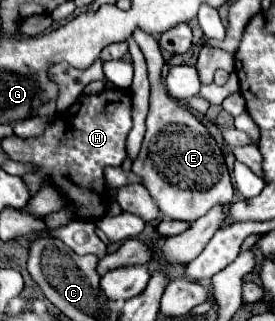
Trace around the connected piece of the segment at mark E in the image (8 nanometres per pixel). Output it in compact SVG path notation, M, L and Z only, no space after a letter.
M135 31L133 39L145 55L151 83L151 101L145 121L147 131L141 151L133 161L133 173L143 179L143 185L157 203L161 215L175 221L193 223L215 205L227 207L231 203L233 185L229 179L229 171L225 167L221 149L201 125L201 121L189 109L183 109L175 99L167 95L165 85L161 81L165 59L155 37L143 31Z

